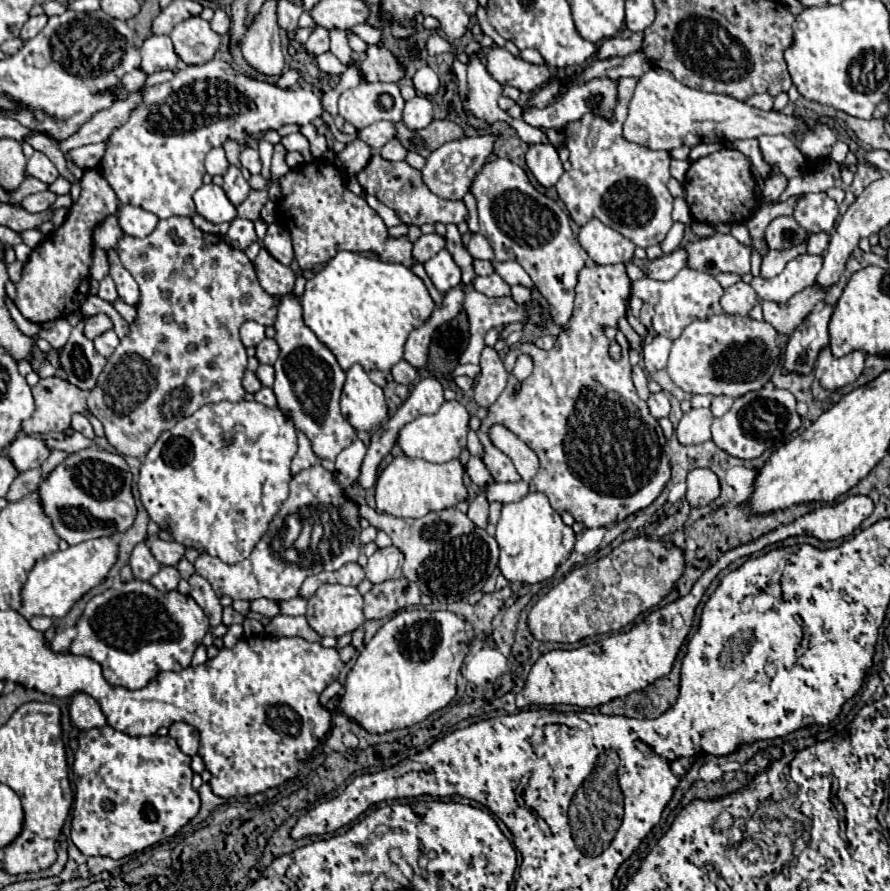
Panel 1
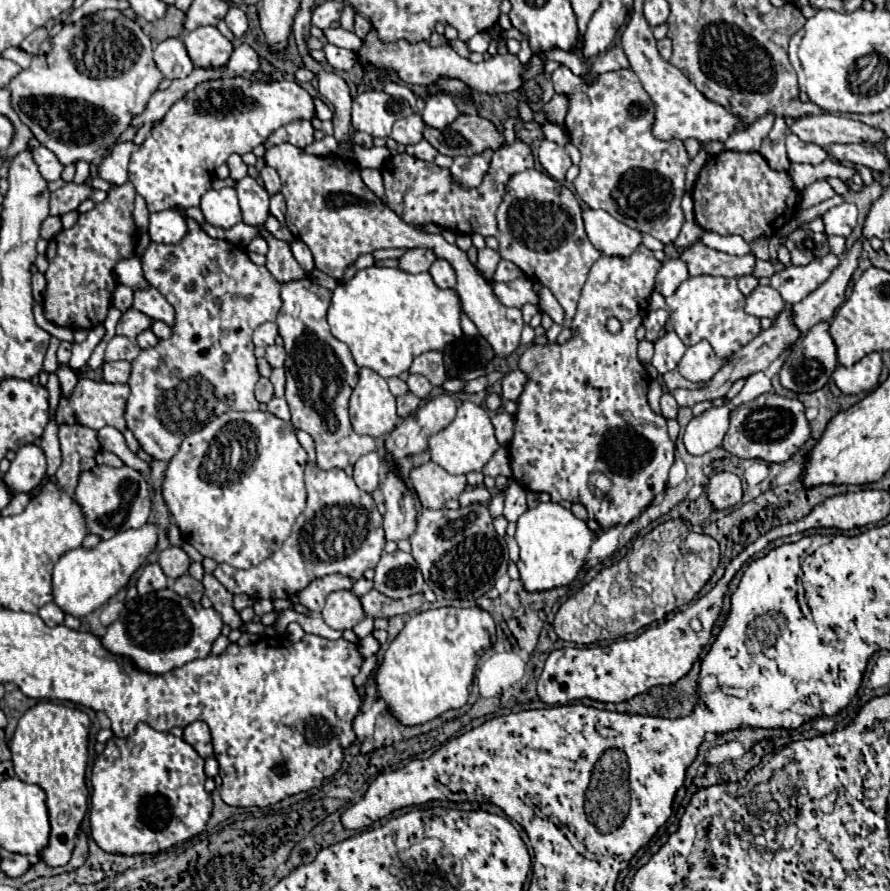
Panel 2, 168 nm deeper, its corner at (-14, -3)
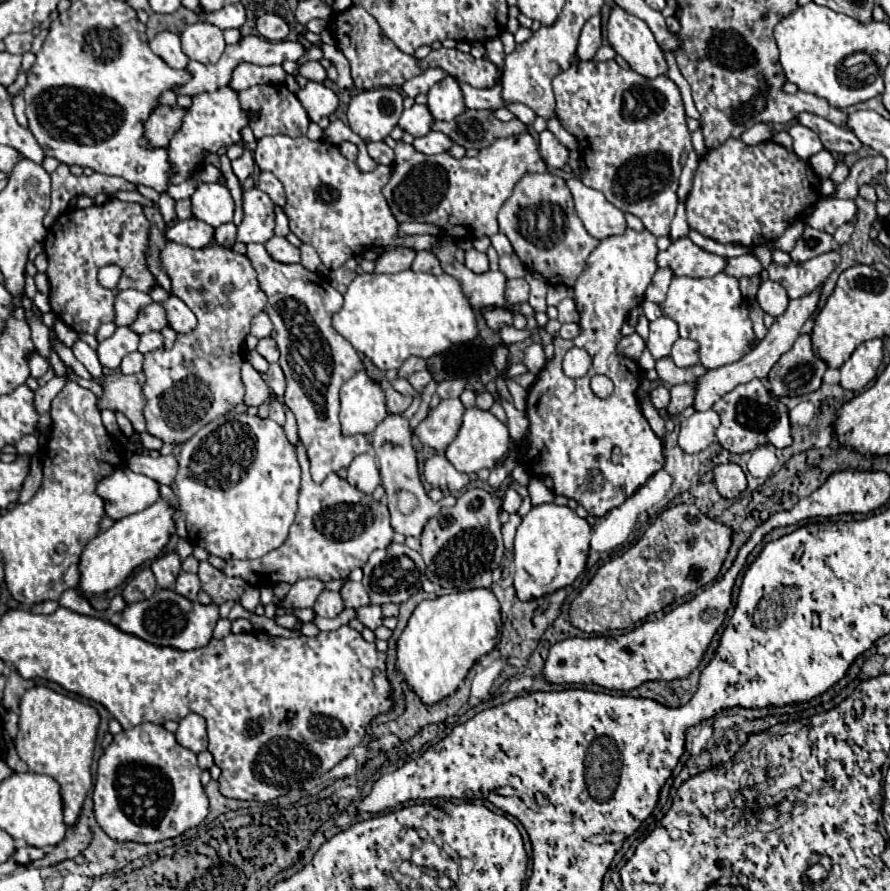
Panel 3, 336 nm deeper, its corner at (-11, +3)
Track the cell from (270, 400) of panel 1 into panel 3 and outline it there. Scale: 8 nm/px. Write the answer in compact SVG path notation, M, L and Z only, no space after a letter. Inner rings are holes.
M273 398L271 404L269 404L269 418L275 420L279 426L285 424L285 412L283 412L283 406L281 406L281 402L277 398Z

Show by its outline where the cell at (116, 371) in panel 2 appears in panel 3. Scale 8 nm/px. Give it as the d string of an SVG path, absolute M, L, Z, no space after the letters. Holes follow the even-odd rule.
M131 352L123 358L123 362L121 362L123 374L139 374L141 370L143 370L143 354L141 352Z

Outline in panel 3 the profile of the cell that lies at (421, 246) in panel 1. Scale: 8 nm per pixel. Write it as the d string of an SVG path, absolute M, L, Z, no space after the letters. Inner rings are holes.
M395 248L391 252L385 252L377 258L373 274L395 274L401 270L407 270L415 258L415 252L409 248Z

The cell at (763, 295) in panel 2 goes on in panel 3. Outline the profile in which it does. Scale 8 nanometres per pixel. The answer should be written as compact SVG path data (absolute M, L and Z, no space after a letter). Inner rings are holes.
M765 280L759 286L757 300L759 300L761 308L771 316L781 316L787 310L787 304L789 304L789 296L787 296L785 288L781 284L773 282L773 280Z

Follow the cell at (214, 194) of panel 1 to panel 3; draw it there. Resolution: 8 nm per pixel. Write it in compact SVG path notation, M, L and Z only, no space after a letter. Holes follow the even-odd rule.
M201 184L191 196L193 218L217 228L233 220L231 192L221 184Z

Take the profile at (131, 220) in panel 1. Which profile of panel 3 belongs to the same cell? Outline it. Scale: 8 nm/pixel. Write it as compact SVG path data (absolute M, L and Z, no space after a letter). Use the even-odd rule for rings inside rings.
M189 218L189 220L177 220L173 228L167 228L167 238L177 244L185 244L189 248L205 248L205 244L213 242L215 228L209 228L209 224Z

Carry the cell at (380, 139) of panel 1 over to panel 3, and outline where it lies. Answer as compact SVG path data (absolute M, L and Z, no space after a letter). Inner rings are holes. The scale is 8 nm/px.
M413 104L409 110L403 110L403 114L399 118L399 126L405 132L413 134L415 138L417 136L425 136L427 132L431 132L433 122L435 122L435 118L429 112L427 104Z

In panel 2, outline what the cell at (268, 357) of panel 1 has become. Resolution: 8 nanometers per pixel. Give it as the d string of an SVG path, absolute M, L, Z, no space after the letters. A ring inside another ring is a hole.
M268 346L266 348L266 360L268 360L268 364L272 366L272 368L278 368L278 366L282 366L284 364L284 360L286 360L286 352L284 352L284 348L282 346Z

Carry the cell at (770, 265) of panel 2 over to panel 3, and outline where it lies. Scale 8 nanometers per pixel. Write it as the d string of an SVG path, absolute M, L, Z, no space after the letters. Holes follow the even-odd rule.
M745 254L745 256L737 256L737 258L729 258L723 272L729 274L729 276L735 276L735 278L743 278L743 276L755 276L759 274L763 268L761 268L761 262L751 256L751 254Z

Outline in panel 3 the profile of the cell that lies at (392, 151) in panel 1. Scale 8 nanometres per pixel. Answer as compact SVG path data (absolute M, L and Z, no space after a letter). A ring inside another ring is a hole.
M431 130L427 136L415 138L413 146L415 146L415 150L419 150L423 154L441 154L453 146L453 140L449 140L449 136L445 136L443 132Z

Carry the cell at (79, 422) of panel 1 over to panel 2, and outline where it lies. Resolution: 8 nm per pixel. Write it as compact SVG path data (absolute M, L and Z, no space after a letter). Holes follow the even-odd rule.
M104 426L98 430L98 440L100 440L100 446L108 452L114 452L122 462L126 462L128 466L140 470L140 472L146 472L144 470L144 464L140 458L136 458L128 448L126 448L126 442L124 442L124 436L112 428L112 426Z

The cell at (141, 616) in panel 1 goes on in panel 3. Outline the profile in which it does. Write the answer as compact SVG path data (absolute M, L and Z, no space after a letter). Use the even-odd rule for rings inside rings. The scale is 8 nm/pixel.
M157 588L151 600L135 602L125 608L119 628L123 632L135 634L151 644L173 646L179 650L195 650L195 648L203 648L209 644L217 620L219 620L219 608L215 604L203 606L199 602L187 600L185 596L179 596L173 590Z

